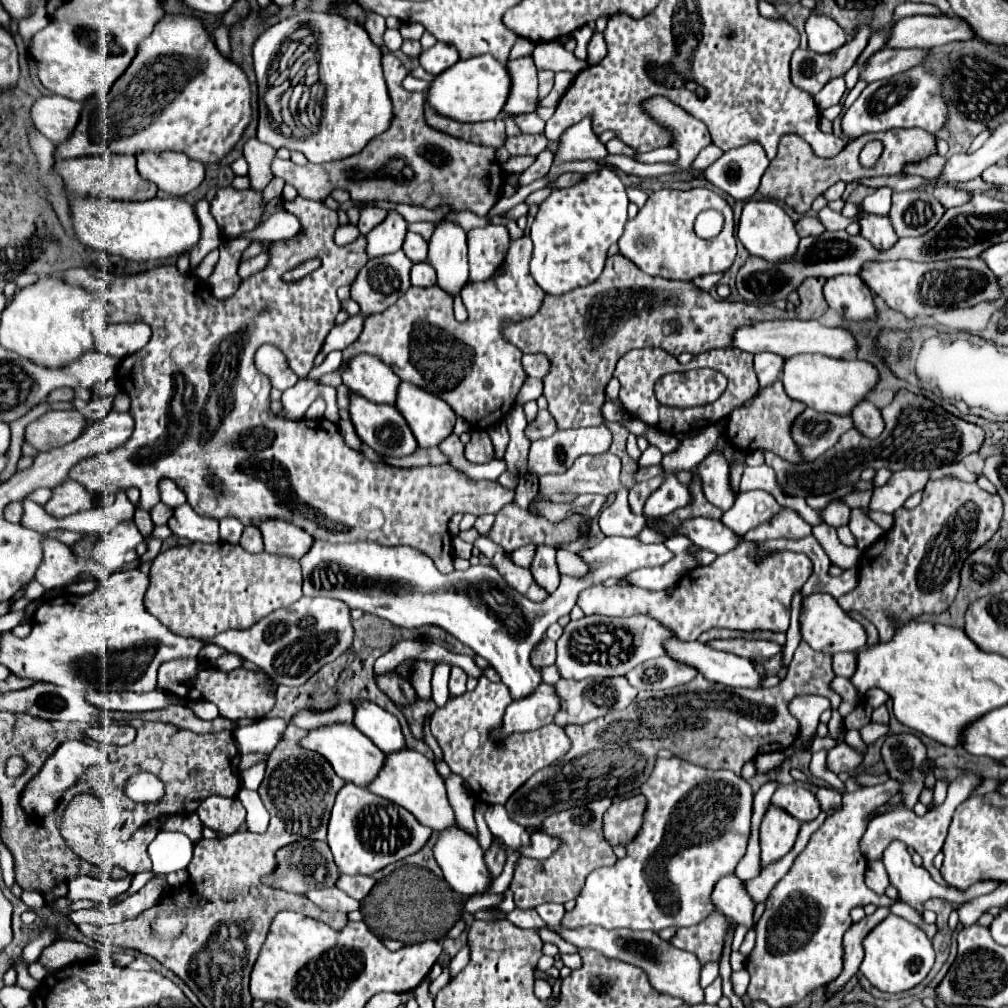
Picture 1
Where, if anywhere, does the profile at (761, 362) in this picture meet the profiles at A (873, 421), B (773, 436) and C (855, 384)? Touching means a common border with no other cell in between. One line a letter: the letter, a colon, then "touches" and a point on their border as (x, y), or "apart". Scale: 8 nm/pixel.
A: apart
B: touches (769, 385)
C: touches (782, 370)

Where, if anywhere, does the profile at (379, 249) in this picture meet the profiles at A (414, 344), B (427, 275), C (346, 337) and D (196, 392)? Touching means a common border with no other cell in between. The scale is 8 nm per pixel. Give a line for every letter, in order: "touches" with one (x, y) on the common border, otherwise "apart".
A: apart
B: apart
C: apart
D: touches (366, 246)

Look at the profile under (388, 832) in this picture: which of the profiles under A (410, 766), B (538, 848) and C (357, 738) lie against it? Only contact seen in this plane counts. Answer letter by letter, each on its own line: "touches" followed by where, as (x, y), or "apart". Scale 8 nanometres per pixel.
A: touches (401, 807)
B: apart
C: touches (357, 785)

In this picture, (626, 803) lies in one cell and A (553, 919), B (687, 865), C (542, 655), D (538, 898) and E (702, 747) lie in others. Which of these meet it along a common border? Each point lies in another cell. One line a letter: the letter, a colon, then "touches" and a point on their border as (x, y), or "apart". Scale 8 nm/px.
A: apart
B: touches (641, 817)
C: apart
D: touches (601, 826)
E: touches (625, 796)

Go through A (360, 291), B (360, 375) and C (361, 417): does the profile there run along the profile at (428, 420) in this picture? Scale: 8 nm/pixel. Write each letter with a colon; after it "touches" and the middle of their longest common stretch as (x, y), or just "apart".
A: apart
B: touches (396, 392)
C: touches (407, 424)

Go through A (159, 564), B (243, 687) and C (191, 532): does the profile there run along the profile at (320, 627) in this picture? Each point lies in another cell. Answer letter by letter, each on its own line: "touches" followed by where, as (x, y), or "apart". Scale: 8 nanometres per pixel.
A: touches (256, 622)
B: touches (266, 673)
C: apart

